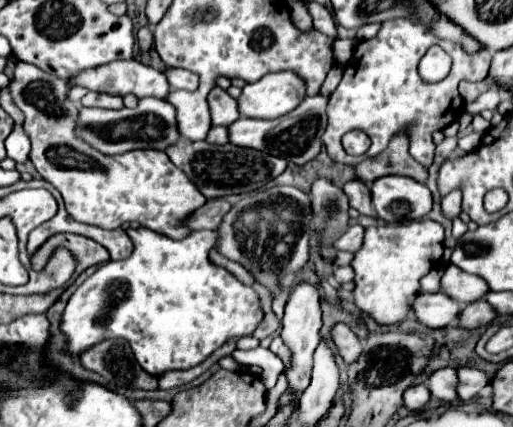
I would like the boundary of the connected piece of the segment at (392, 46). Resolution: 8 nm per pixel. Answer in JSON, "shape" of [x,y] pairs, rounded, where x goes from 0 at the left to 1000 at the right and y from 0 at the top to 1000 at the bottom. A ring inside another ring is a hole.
{"shape":[[[768,44],[745,54],[745,68],[733,87],[702,96],[694,105],[686,138],[671,157],[671,180],[659,208],[643,222],[635,255],[639,297],[628,316],[628,335],[643,372],[671,386],[694,386],[706,372],[745,358],[776,302],[791,302],[803,293],[795,307],[799,363],[827,396],[834,396],[846,372],[842,311],[877,293],[904,255],[904,237],[893,218],[893,194],[901,185],[940,190],[951,176],[955,138],[959,129],[951,119],[908,129],[901,115],[893,115],[893,101],[846,91],[846,82],[830,73],[830,63],[823,63],[819,54],[799,54],[799,44]],[[842,105],[858,105],[881,133],[881,166],[854,194],[830,194],[815,176],[815,148]],[[682,302],[710,302],[721,316],[725,344],[702,368],[686,368],[667,349],[663,326]]]}

